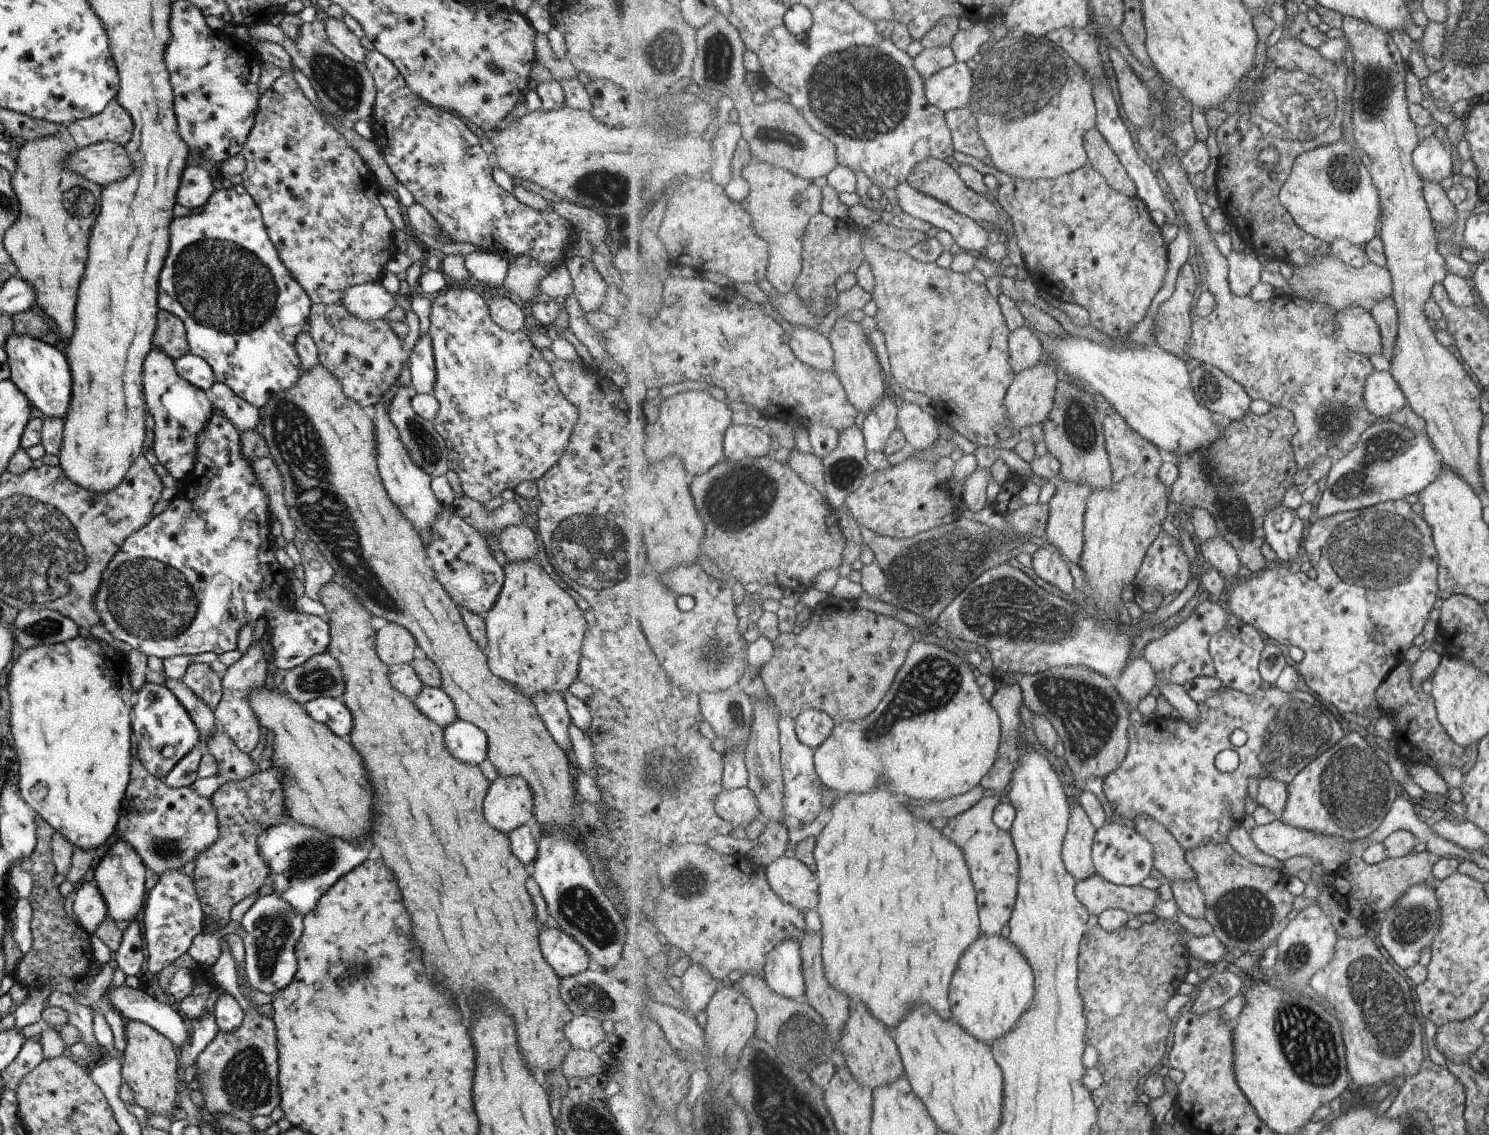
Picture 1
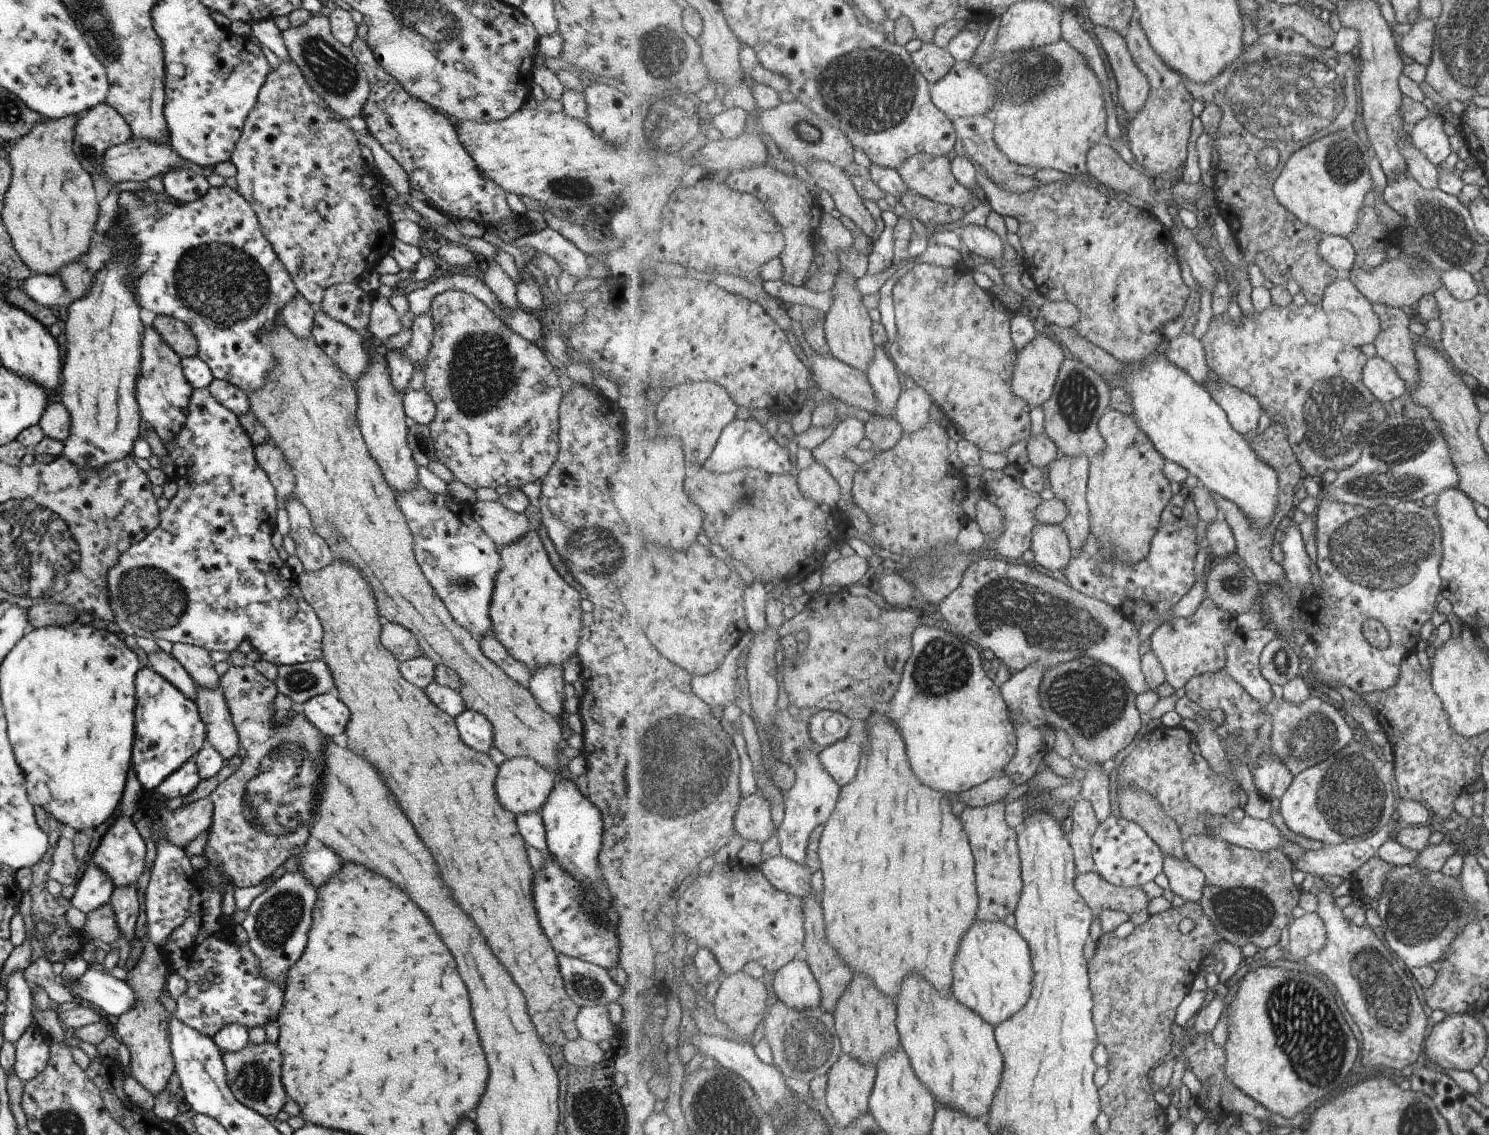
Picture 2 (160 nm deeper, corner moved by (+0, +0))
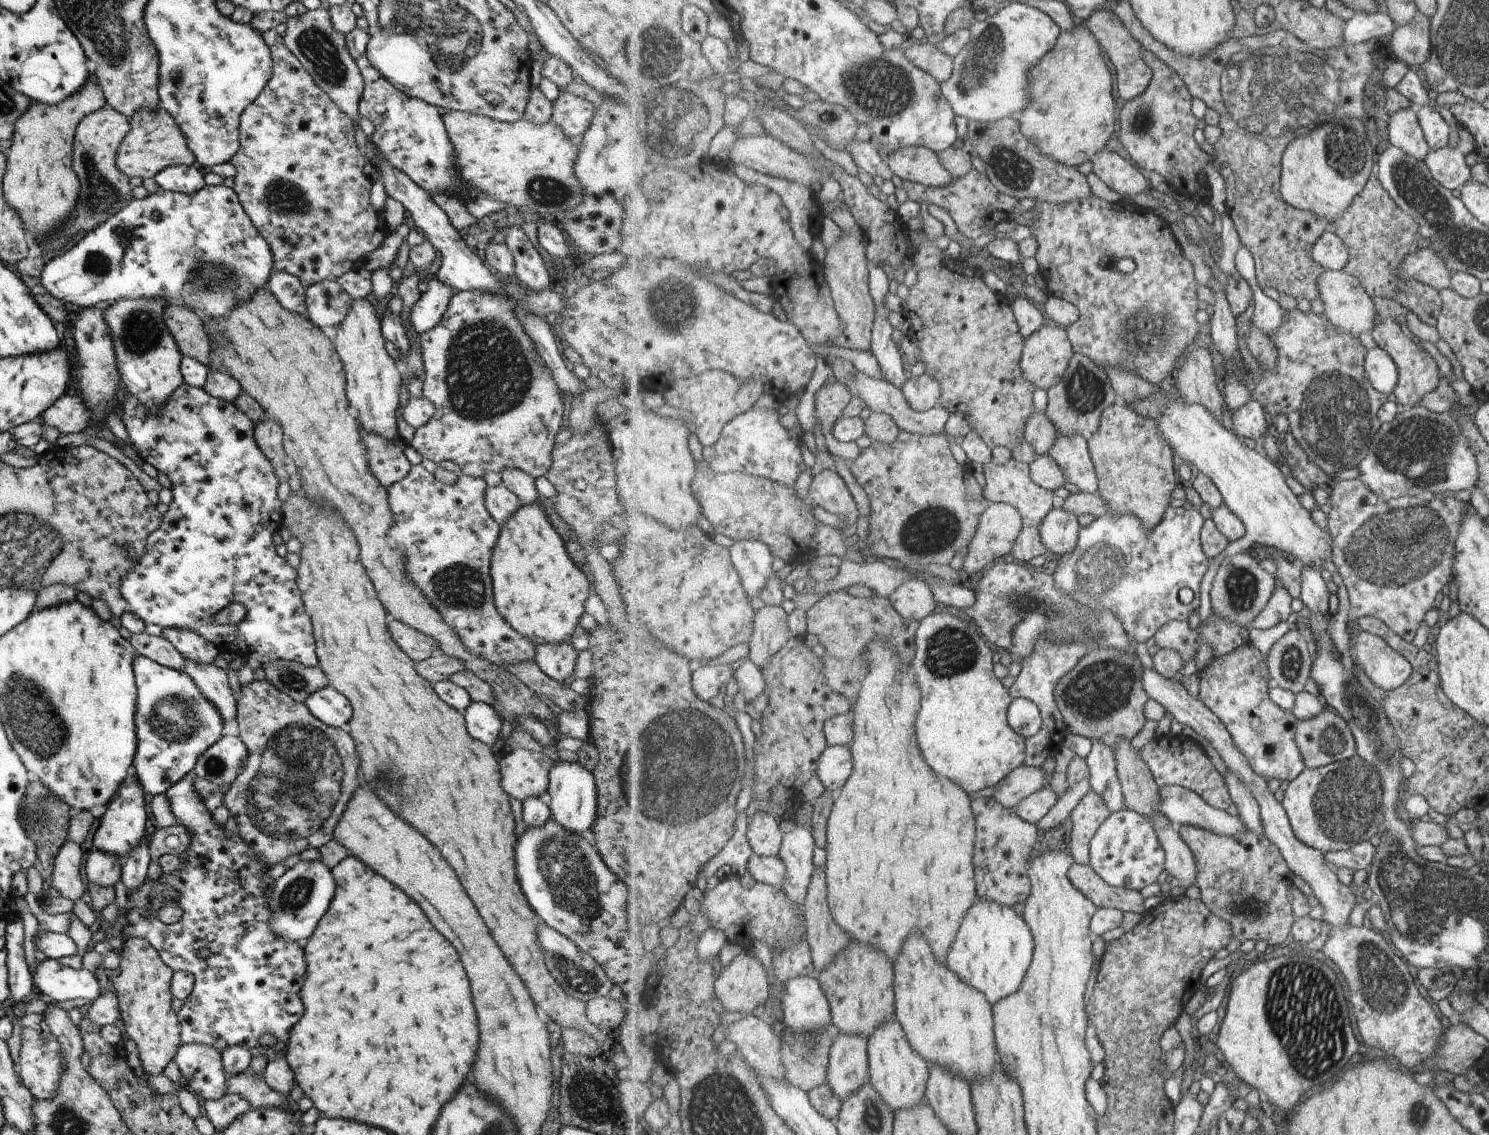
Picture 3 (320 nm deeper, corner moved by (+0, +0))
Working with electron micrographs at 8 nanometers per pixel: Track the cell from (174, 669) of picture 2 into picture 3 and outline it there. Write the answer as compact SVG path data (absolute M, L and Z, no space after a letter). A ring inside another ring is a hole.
M145 631L131 633L128 640L135 654L149 657L161 666L182 670L183 658L179 651L161 634L152 636Z

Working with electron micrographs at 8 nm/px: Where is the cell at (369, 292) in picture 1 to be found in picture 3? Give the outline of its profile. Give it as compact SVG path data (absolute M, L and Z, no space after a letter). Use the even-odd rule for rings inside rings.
M329 279L320 280L304 289L306 317L319 328L329 328L342 321L350 300L350 296Z

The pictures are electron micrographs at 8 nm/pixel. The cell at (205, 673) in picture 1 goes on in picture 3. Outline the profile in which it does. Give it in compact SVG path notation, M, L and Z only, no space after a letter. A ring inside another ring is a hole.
M165 627L161 634L179 651L183 659L209 664L219 653L212 642L189 629Z

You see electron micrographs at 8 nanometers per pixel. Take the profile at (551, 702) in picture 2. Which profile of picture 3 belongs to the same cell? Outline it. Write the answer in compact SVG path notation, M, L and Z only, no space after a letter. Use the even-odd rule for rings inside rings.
M569 639L560 643L541 643L536 646L534 663L547 677L561 682L574 671L577 655Z

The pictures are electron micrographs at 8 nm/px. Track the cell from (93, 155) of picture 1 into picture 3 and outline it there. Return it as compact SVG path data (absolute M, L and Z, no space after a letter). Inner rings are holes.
M159 105L154 109L137 109L128 118L129 130L117 149L116 167L127 177L153 178L160 170L171 165L191 166L193 153L186 145L186 136L174 118Z

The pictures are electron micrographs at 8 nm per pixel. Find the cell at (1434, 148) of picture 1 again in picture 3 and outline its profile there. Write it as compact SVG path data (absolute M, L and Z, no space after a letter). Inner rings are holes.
M1424 104L1418 109L1419 122L1422 124L1430 148L1445 148L1449 144L1449 134L1452 130L1447 120L1441 116L1439 107L1434 104Z

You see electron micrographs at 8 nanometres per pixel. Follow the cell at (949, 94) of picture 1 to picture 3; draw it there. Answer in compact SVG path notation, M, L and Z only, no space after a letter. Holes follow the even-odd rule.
M1023 2L1003 6L994 16L975 21L972 40L954 57L954 71L942 91L956 114L979 122L1018 116L1032 101L1030 71L1056 48L1062 28L1045 11Z

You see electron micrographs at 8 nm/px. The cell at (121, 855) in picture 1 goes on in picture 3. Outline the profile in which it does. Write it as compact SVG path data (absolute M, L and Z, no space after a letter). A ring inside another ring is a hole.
M132 772L122 779L117 792L105 805L105 812L98 818L98 826L92 838L93 848L123 858L126 852L143 838L145 829L148 829L148 824L151 822L145 813L144 793Z

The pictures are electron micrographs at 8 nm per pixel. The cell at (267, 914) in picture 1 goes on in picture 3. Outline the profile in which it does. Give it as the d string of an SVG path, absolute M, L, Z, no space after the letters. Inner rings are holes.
M319 859L314 861L298 861L288 868L283 875L277 877L271 889L270 927L282 939L303 944L312 933L317 921L325 914L335 892L335 883L328 866Z

